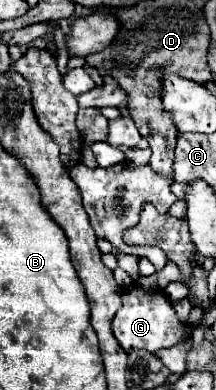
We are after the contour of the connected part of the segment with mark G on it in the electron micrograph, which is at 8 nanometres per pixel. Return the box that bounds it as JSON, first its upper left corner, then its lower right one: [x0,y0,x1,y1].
[112,284,192,352]

